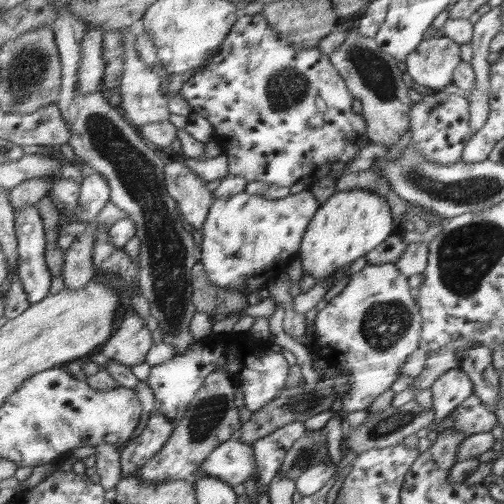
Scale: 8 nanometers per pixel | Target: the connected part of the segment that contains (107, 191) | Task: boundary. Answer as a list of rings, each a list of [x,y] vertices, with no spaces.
[[[86,173],[82,185],[81,206],[77,215],[79,222],[90,222],[98,218],[98,214],[110,204],[111,186],[102,173]]]

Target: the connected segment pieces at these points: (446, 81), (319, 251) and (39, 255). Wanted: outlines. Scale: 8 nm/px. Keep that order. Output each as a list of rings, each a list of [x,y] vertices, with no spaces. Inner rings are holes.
[[[446,36],[422,40],[407,57],[407,72],[416,84],[442,90],[452,82],[456,67],[462,62],[460,45]]]
[[[352,189],[334,193],[316,212],[305,232],[299,260],[303,272],[315,279],[336,273],[344,264],[350,264],[376,249],[391,234],[392,210],[387,198],[371,190]]]
[[[27,206],[17,212],[16,219],[21,264],[19,276],[33,305],[51,295],[54,280],[47,262],[48,237],[41,211],[38,206]]]

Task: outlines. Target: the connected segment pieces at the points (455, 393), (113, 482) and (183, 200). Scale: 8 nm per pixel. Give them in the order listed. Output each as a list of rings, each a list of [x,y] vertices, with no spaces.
[[[450,370],[439,376],[430,390],[435,422],[439,423],[473,394],[473,382],[464,371]]]
[[[102,443],[95,446],[97,450],[97,474],[106,490],[113,492],[120,486],[123,474],[122,451],[117,445]]]
[[[184,161],[168,163],[166,174],[170,194],[179,202],[189,227],[203,231],[216,200],[214,186]]]

